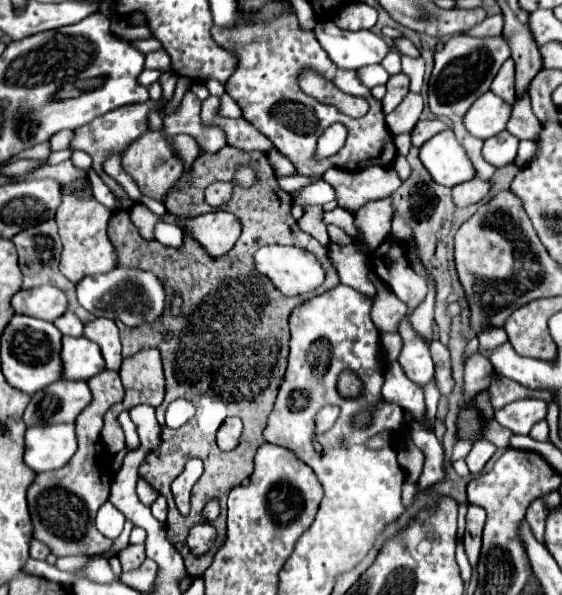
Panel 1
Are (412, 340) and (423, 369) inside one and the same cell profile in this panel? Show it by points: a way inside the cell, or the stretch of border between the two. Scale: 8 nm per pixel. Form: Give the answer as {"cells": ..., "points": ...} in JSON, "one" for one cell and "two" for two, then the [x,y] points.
{"cells":"one","points":[[418,364]]}

